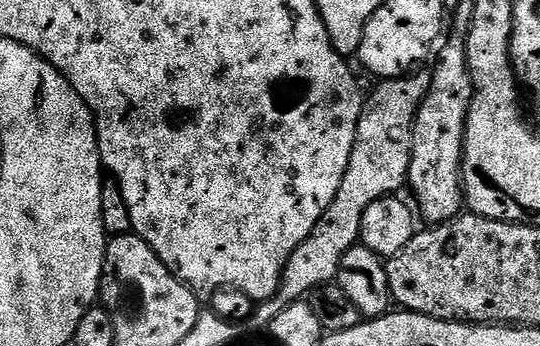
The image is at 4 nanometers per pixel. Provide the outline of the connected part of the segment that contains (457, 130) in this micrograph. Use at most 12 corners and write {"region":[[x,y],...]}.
{"region":[[467,43],[439,54],[407,186],[424,223],[464,213]]}

